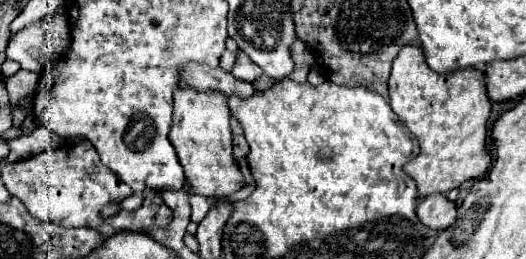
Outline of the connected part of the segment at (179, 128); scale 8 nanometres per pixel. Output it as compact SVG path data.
M181 87L175 91L173 127L169 131L169 139L185 171L185 187L189 193L217 201L217 199L227 199L229 195L245 187L243 173L233 157L229 119L231 119L231 111L223 95L199 93L193 91L191 87Z

